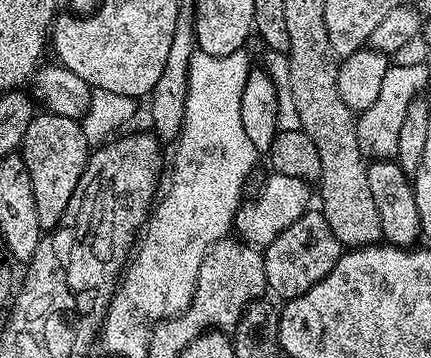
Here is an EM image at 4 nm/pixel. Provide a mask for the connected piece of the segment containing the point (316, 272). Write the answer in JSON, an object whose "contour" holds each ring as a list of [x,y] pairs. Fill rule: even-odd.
{"contour":[[[303,213],[298,223],[290,223],[290,227],[286,227],[286,231],[282,231],[282,235],[278,235],[278,239],[271,241],[263,250],[268,289],[276,292],[284,303],[306,295],[310,287],[314,287],[322,279],[326,279],[330,271],[334,271],[341,252],[340,240],[334,235],[334,231],[330,231],[330,223],[326,223],[323,213]]]}

